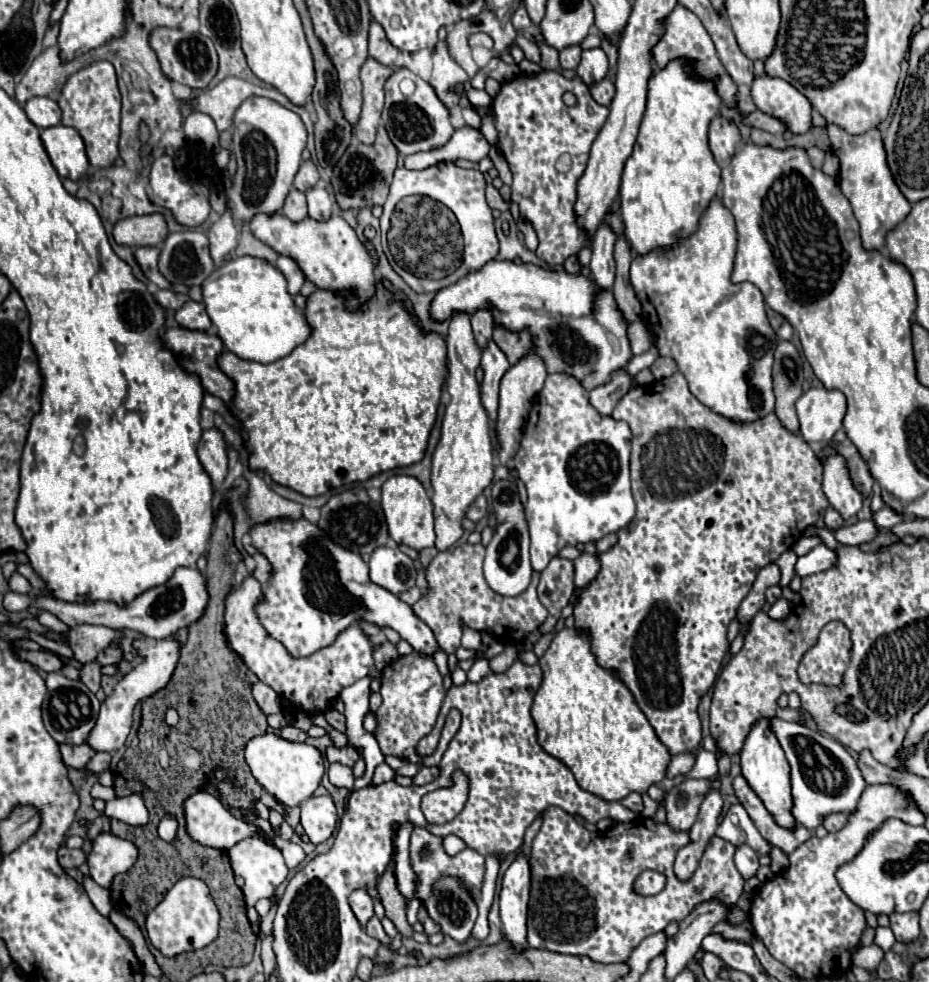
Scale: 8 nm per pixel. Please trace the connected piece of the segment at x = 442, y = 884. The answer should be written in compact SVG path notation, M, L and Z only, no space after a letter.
M442 878L434 886L434 894L424 904L446 936L454 938L456 942L468 940L478 916L478 908L456 878Z

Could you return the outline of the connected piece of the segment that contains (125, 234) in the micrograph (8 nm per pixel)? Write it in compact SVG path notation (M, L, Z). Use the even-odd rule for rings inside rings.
M142 214L120 220L114 226L114 240L118 244L128 246L164 246L164 238L168 236L168 226L164 214Z

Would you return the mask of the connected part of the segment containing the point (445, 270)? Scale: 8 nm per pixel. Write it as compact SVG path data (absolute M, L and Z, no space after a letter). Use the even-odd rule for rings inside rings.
M438 162L424 170L398 168L394 172L390 194L382 206L384 212L380 216L382 246L392 268L404 278L404 282L414 292L438 292L440 288L454 284L458 278L480 270L488 260L494 260L494 256L498 254L494 218L484 198L484 186L486 182L480 170L464 170L454 162ZM410 194L430 196L434 200L440 200L450 210L440 210L440 202L436 206L430 206L430 198L426 198L426 212L394 212L394 206L404 196ZM386 232L388 232L388 244L386 244Z

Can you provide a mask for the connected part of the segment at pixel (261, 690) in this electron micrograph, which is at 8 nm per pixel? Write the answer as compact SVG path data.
M264 682L254 684L252 694L254 694L254 698L256 698L258 706L262 708L262 712L264 712L266 716L268 716L268 714L276 714L276 712L280 712L280 710L282 710L278 694L276 694L268 684L264 684Z

